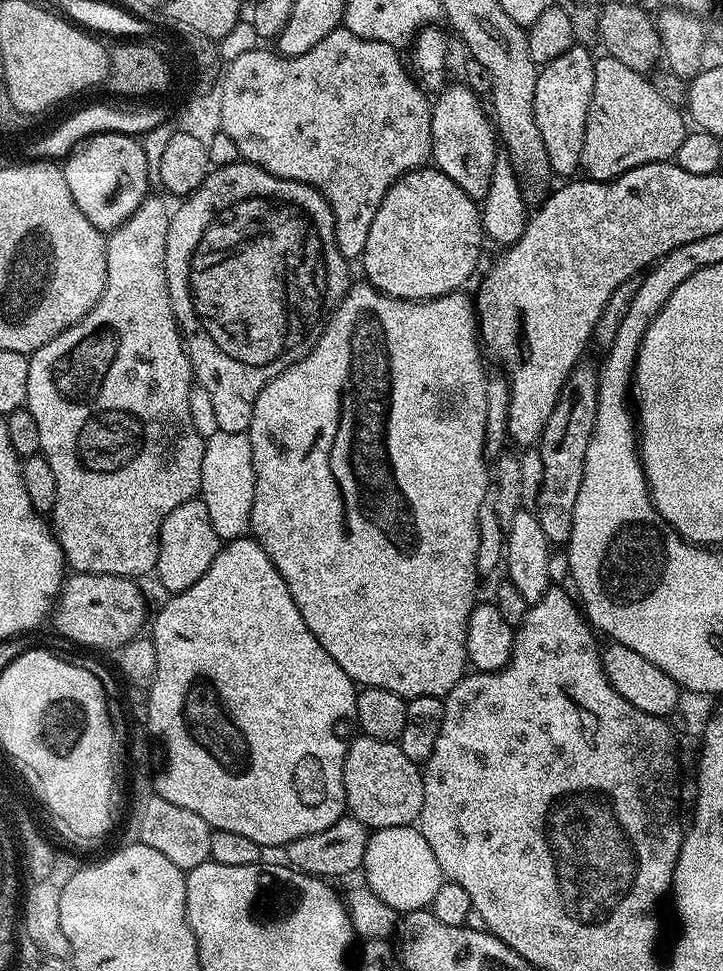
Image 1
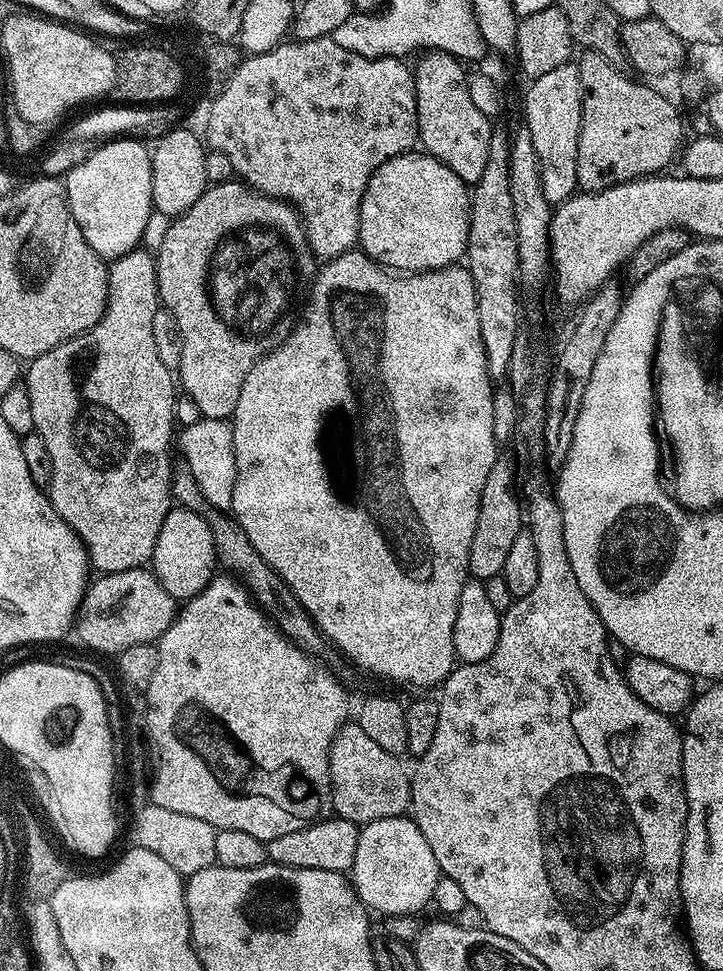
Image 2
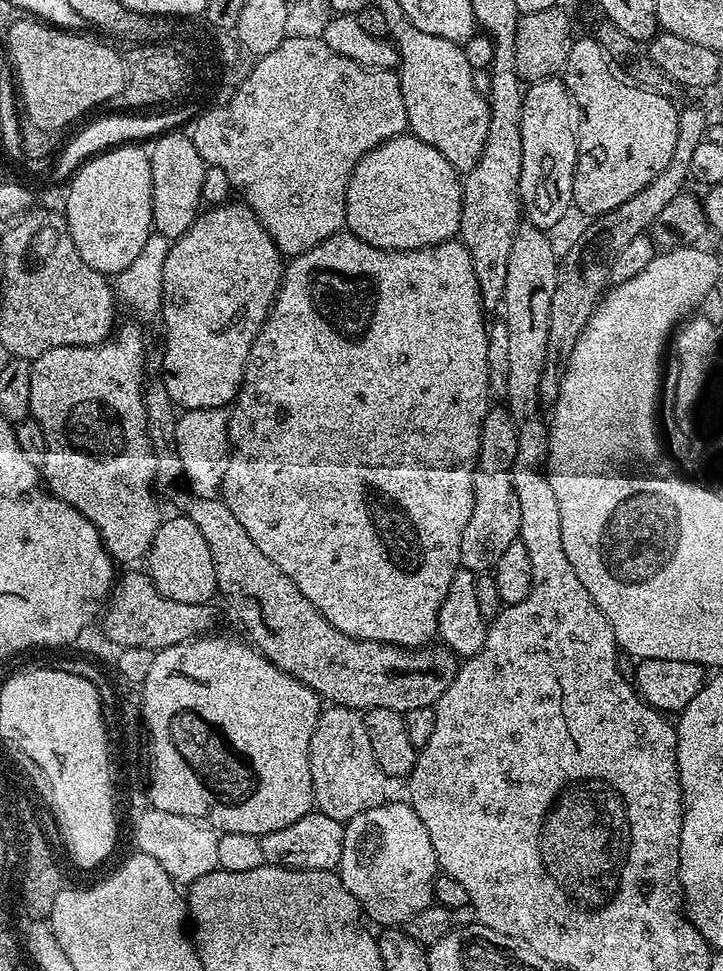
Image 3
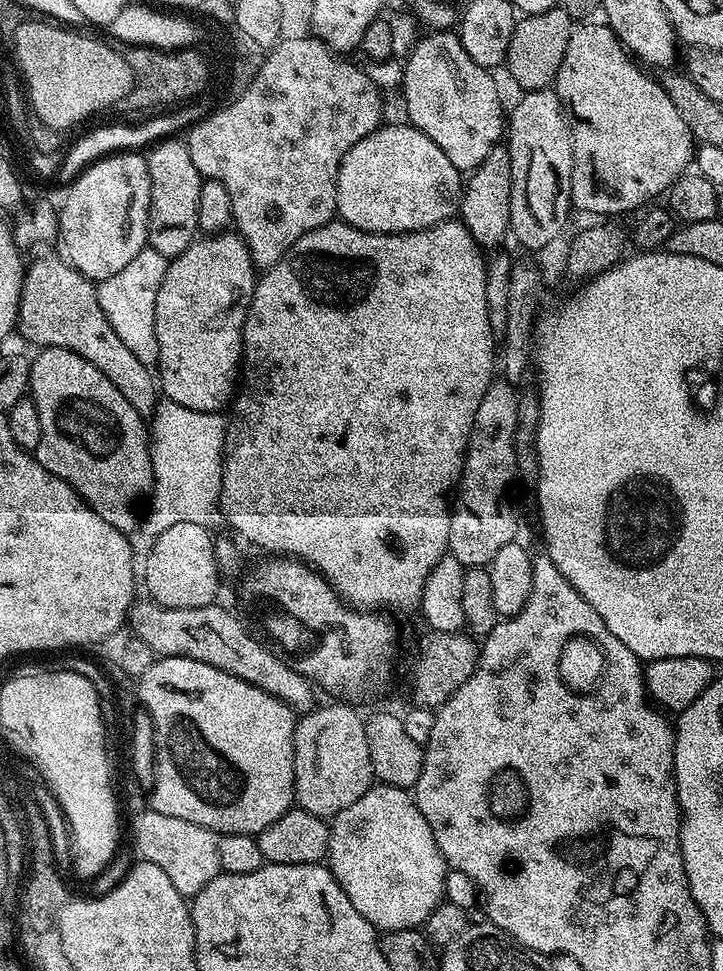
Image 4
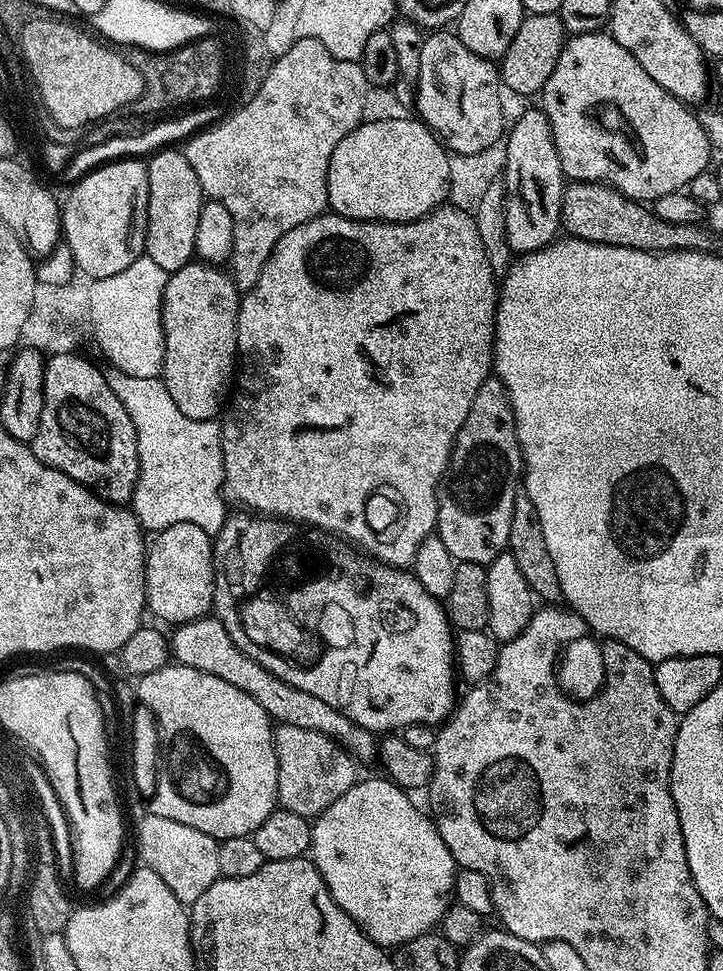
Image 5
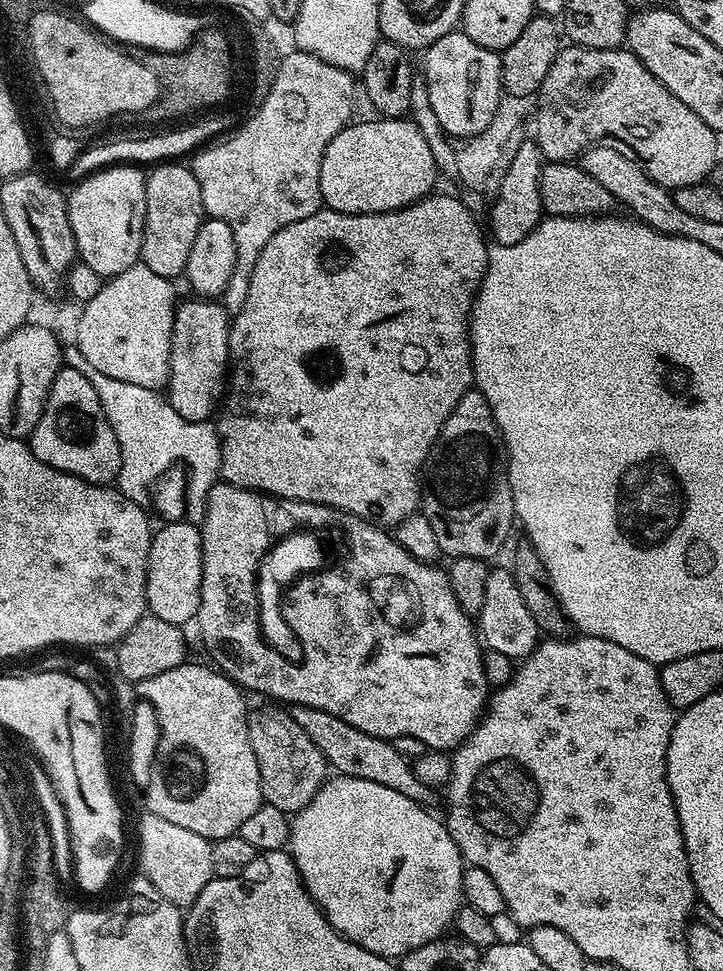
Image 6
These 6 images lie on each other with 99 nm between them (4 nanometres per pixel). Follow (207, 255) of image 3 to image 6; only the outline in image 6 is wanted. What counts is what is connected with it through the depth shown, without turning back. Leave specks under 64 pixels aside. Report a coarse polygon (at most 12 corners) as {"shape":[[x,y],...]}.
{"shape":[[176,305],[168,401],[187,420],[221,407],[230,314]]}

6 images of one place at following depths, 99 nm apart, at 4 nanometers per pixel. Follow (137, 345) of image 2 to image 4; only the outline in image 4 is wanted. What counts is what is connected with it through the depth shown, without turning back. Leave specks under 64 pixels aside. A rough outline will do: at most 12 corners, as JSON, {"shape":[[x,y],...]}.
{"shape":[[40,348],[36,461],[132,534],[145,417],[86,358]]}

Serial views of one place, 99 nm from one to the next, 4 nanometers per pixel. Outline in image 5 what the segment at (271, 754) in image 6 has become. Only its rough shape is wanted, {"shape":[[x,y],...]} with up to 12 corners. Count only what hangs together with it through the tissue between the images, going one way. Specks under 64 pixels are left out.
{"shape":[[276,724],[279,807],[315,818],[358,783],[326,734]]}

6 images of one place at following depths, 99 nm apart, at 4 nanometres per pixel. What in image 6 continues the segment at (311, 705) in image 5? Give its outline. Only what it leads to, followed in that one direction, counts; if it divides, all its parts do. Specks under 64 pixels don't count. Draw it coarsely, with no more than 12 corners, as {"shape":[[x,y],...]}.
{"shape":[[291,709],[306,738],[341,776],[378,782],[432,806],[392,741],[354,730],[339,714]]}

